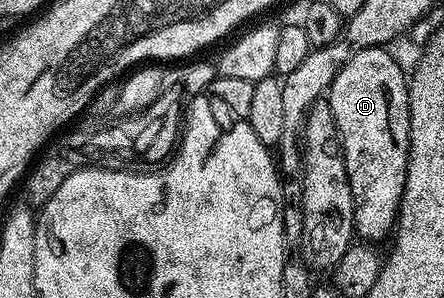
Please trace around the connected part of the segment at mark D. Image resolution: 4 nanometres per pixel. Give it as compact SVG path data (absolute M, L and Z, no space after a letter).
M386 46L363 47L339 68L325 96L333 121L337 125L339 146L351 192L355 198L355 235L363 241L379 241L392 234L399 218L399 202L405 189L407 152L411 149L411 98L407 92L408 76L399 63L387 52Z

